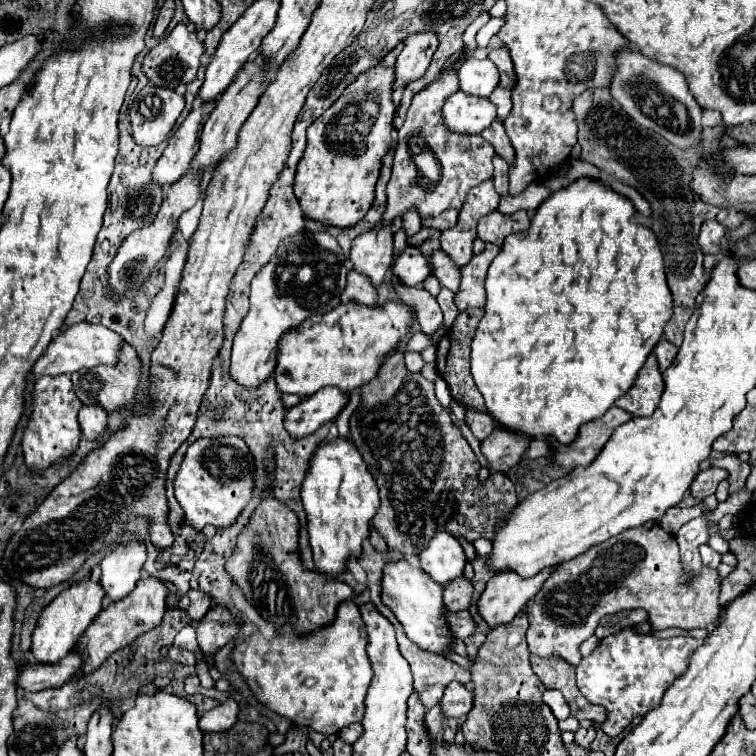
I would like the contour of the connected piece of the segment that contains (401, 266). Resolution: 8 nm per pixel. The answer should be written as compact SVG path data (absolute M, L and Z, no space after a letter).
M406 247L392 267L394 275L408 287L420 287L422 281L430 275L430 261L416 251L416 247Z

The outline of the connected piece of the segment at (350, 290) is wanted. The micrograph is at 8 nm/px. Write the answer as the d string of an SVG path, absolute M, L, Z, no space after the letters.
M350 271L348 273L348 283L346 283L346 289L340 297L344 303L360 303L360 305L368 305L368 307L376 307L376 299L378 299L378 293L376 289L372 287L372 283L368 281L368 277L356 273L356 271Z

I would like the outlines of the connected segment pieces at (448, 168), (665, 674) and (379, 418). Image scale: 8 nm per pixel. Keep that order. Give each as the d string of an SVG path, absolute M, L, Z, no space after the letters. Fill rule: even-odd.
M482 11L464 31L464 49L462 49L462 59L456 65L444 67L440 77L430 83L426 89L414 95L412 105L406 113L406 121L402 129L398 131L398 145L394 147L394 161L392 161L392 175L386 187L386 209L382 215L380 225L392 225L396 217L402 217L408 211L418 211L422 219L432 219L438 217L446 209L460 209L468 191L482 181L492 179L494 167L492 167L492 157L494 149L490 143L486 143L480 135L460 135L444 129L444 119L442 119L442 107L450 95L460 91L460 81L456 79L456 71L460 63L468 57L474 55L476 49L476 33L480 27L488 23L490 15L488 11ZM424 153L432 153L434 159L440 165L440 175L438 179L428 179L424 175Z
M624 627L600 641L590 657L576 667L578 689L590 701L608 709L608 719L602 723L604 733L618 735L634 717L642 717L660 705L664 691L688 667L690 655L700 645L694 637L658 639L654 631L638 633L634 627Z
M400 351L380 367L372 381L362 385L362 401L350 417L350 433L380 489L382 503L372 525L384 537L388 549L400 553L402 557L418 555L428 545L432 535L436 535L436 529L446 529L454 537L464 537L470 543L480 537L492 539L498 521L504 521L518 503L514 483L504 473L496 479L492 475L486 483L478 481L480 463L460 429L452 423L450 415L436 399L434 383L426 381L420 373L410 373Z

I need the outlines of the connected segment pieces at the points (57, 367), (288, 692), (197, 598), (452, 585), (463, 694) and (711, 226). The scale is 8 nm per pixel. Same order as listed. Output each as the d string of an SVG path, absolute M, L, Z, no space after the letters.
M78 323L66 329L66 333L60 333L52 339L48 351L36 361L32 371L36 375L62 375L62 373L74 373L80 367L96 367L96 365L114 365L120 355L120 347L126 341L116 335L116 331L108 331L104 325L92 325L92 323Z
M348 599L338 605L336 619L330 627L302 639L294 637L288 625L272 641L254 633L246 643L240 641L236 645L232 659L258 701L292 719L296 725L332 735L364 717L364 695L372 681L372 663L366 653L366 643L366 627L358 605Z
M190 589L188 595L182 595L182 597L178 599L180 611L188 611L188 617L190 617L192 621L202 619L202 617L206 615L206 611L210 609L210 605L212 605L212 603L210 603L210 597L208 597L206 593L194 591L194 589Z
M458 577L444 587L444 605L448 611L462 611L470 607L474 585L466 577Z
M452 681L446 691L444 697L440 701L442 705L442 713L450 719L450 717L462 717L468 715L472 709L472 691L456 681Z
M704 221L700 235L698 235L698 243L704 255L714 255L718 257L722 253L722 239L724 239L724 231L726 227L720 225L718 221Z

